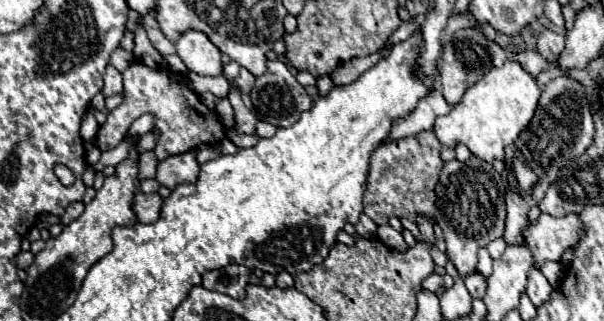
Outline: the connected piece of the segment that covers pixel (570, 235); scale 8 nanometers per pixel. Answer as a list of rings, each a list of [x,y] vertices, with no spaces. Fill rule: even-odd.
[[[542,213],[538,221],[530,223],[526,231],[526,245],[532,249],[538,265],[548,261],[560,261],[566,249],[572,249],[584,237],[584,223],[576,213],[566,217],[550,217]]]

